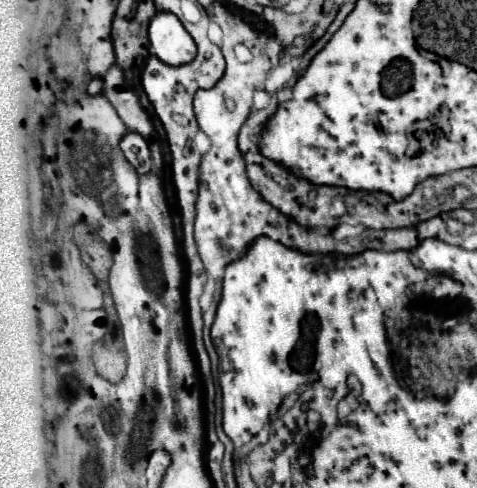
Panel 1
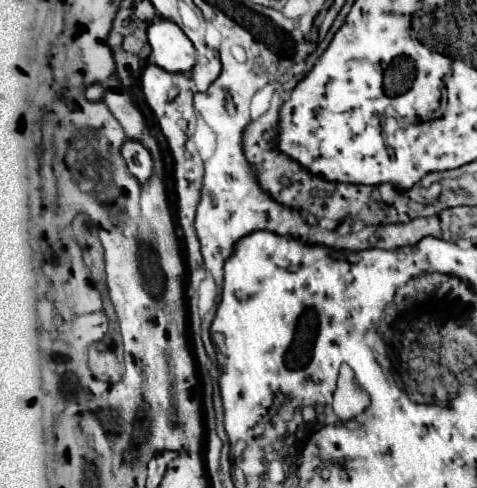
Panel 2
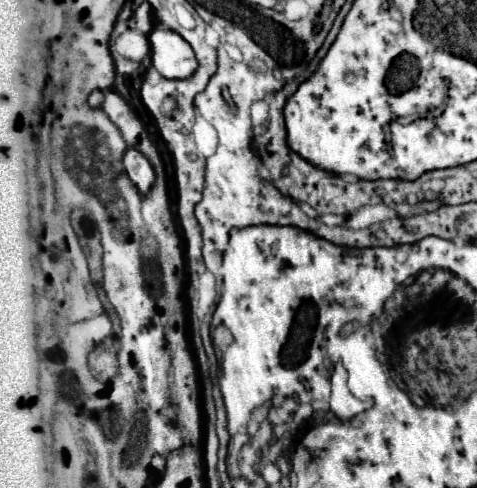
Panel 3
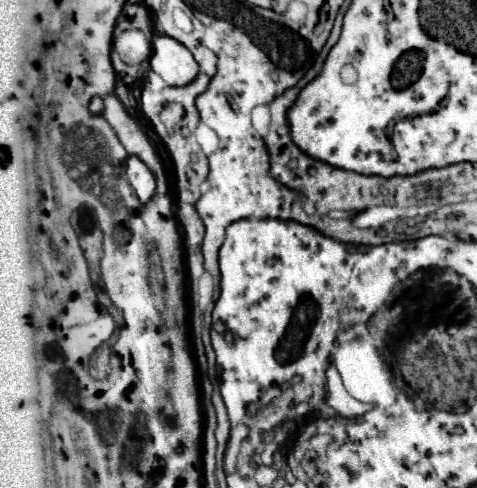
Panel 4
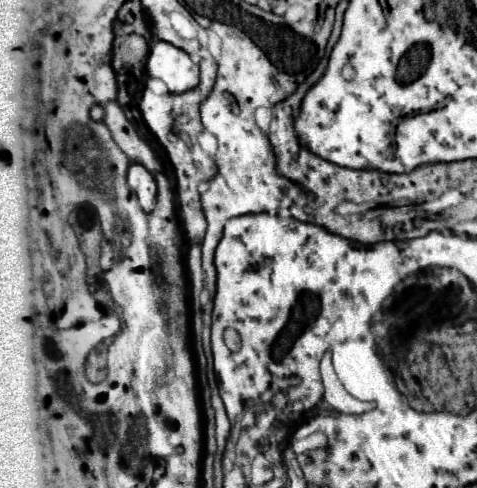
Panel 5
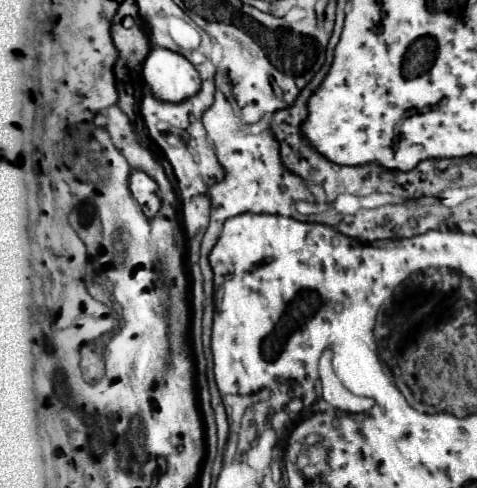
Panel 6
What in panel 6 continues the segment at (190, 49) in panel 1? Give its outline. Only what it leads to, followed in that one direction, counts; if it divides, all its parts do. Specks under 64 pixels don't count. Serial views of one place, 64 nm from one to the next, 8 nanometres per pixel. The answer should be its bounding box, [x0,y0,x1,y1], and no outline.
[142,48,200,104]

